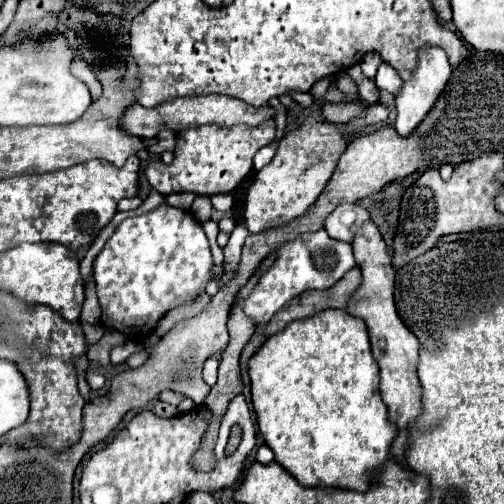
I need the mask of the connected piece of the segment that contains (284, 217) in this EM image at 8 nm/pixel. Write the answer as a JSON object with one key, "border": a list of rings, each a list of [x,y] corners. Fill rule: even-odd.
{"border":[[[308,116],[298,130],[288,132],[280,140],[270,164],[266,164],[256,174],[256,180],[248,190],[244,210],[246,228],[250,232],[262,232],[268,228],[288,224],[296,216],[302,216],[330,182],[338,166],[338,158],[346,150],[346,146],[348,142],[338,126],[318,122],[312,116]]]}

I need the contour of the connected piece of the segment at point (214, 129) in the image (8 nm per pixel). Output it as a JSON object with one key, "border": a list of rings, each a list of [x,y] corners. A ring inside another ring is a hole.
{"border":[[[264,120],[258,126],[200,126],[192,130],[182,130],[178,134],[174,162],[172,164],[148,164],[144,174],[152,188],[162,196],[172,192],[192,192],[198,196],[214,196],[232,192],[252,170],[252,156],[276,138],[276,122]]]}

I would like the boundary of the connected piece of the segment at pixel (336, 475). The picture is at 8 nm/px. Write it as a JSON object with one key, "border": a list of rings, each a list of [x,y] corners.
{"border":[[[326,308],[322,312],[318,312],[316,316],[310,318],[302,318],[302,320],[294,320],[292,324],[288,324],[282,332],[278,332],[276,336],[270,336],[260,350],[250,358],[248,362],[250,366],[250,380],[252,380],[252,396],[254,396],[254,412],[258,416],[258,428],[266,440],[266,444],[272,448],[274,452],[274,460],[284,466],[302,486],[330,486],[330,488],[346,488],[346,490],[356,490],[356,492],[366,492],[370,488],[370,480],[374,478],[376,472],[382,472],[380,468],[384,468],[386,460],[390,458],[390,450],[392,450],[392,442],[396,440],[396,430],[398,426],[390,420],[388,416],[388,408],[380,398],[378,392],[378,364],[372,358],[370,352],[370,342],[368,342],[368,332],[366,332],[366,324],[360,318],[350,316],[346,310],[334,310],[334,308]]]}

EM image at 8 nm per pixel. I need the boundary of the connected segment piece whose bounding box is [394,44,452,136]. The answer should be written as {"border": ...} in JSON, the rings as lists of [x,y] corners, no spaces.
{"border":[[[430,44],[420,48],[418,64],[412,70],[412,78],[406,80],[400,88],[400,92],[396,94],[396,112],[398,112],[398,116],[396,116],[394,128],[398,130],[400,136],[408,136],[416,128],[416,124],[420,124],[420,120],[424,120],[430,106],[438,100],[440,92],[444,90],[444,86],[450,78],[450,72],[452,72],[452,66],[450,66],[450,60],[448,60],[448,56],[442,48],[430,46]]]}

